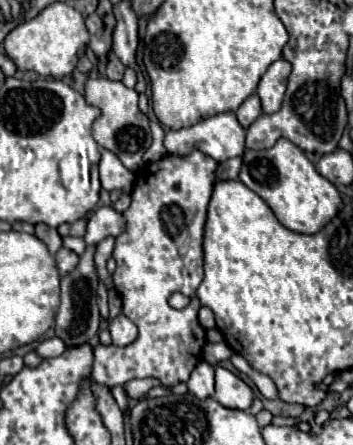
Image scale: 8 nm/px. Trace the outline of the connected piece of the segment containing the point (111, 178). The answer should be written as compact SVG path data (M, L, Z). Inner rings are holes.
M102 149L102 159L100 159L100 183L106 191L114 189L132 189L134 175L122 165L122 161L108 149Z

